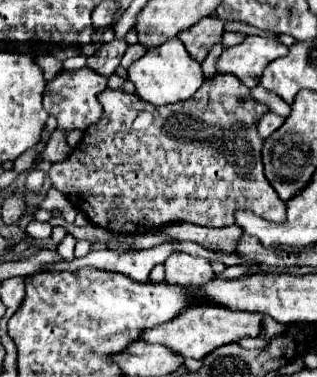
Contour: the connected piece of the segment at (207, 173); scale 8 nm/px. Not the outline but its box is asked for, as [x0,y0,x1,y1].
[50,73,286,233]

